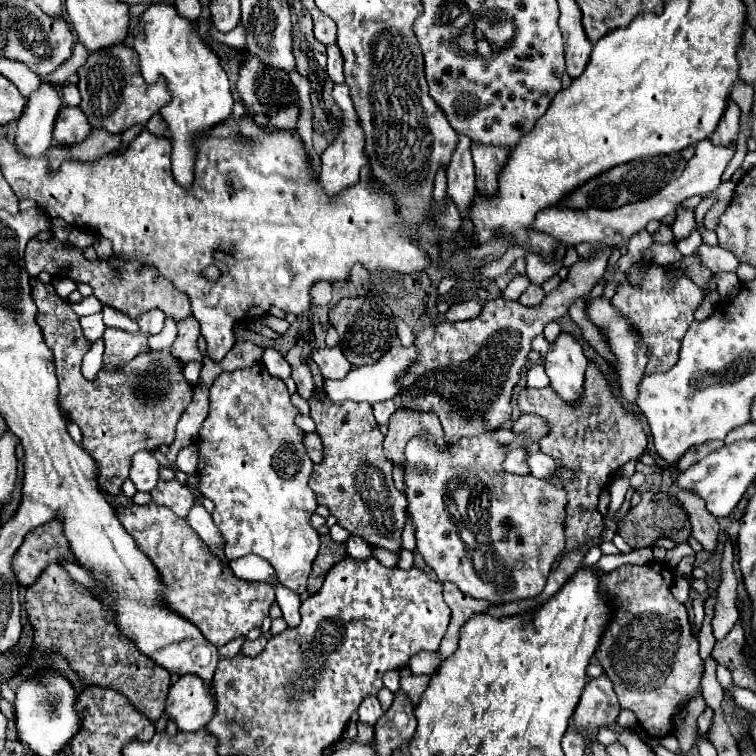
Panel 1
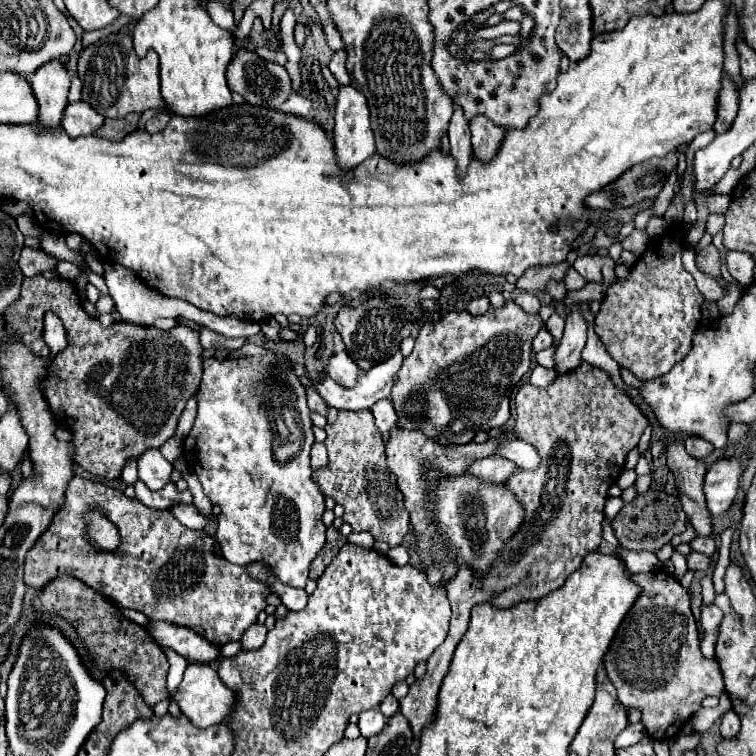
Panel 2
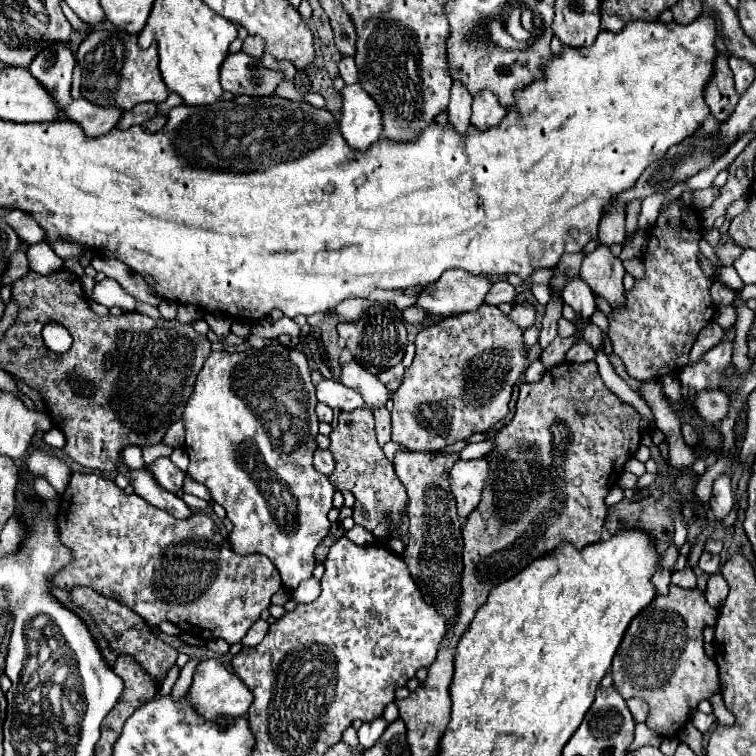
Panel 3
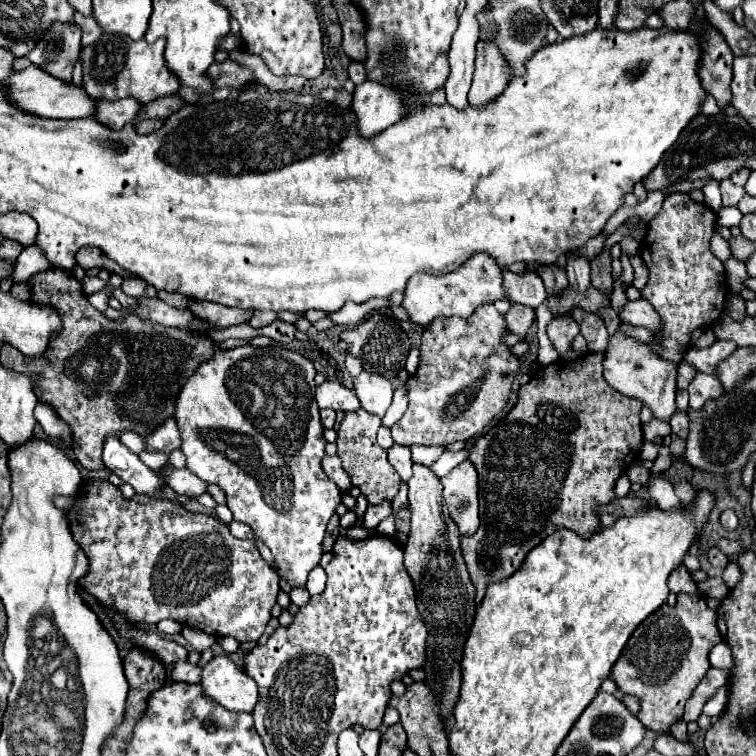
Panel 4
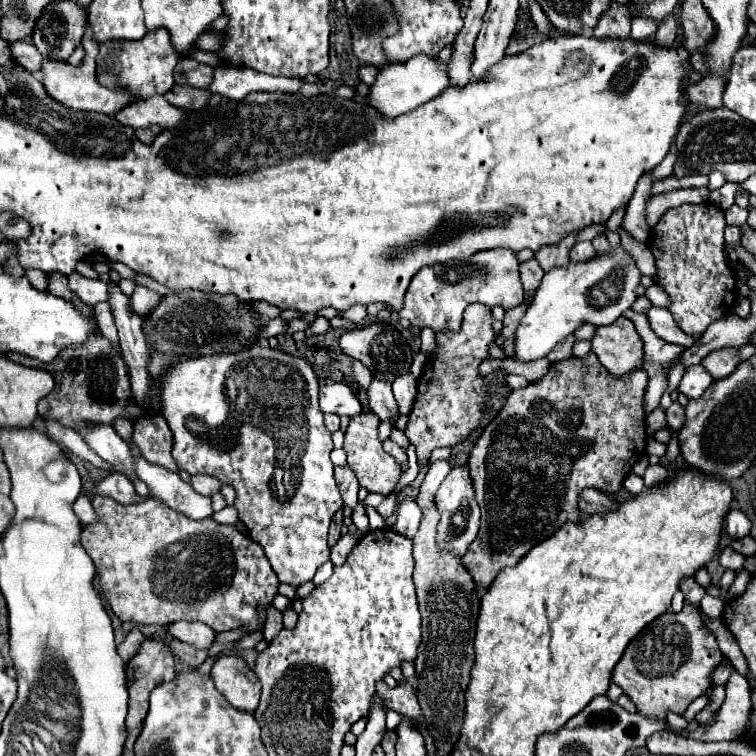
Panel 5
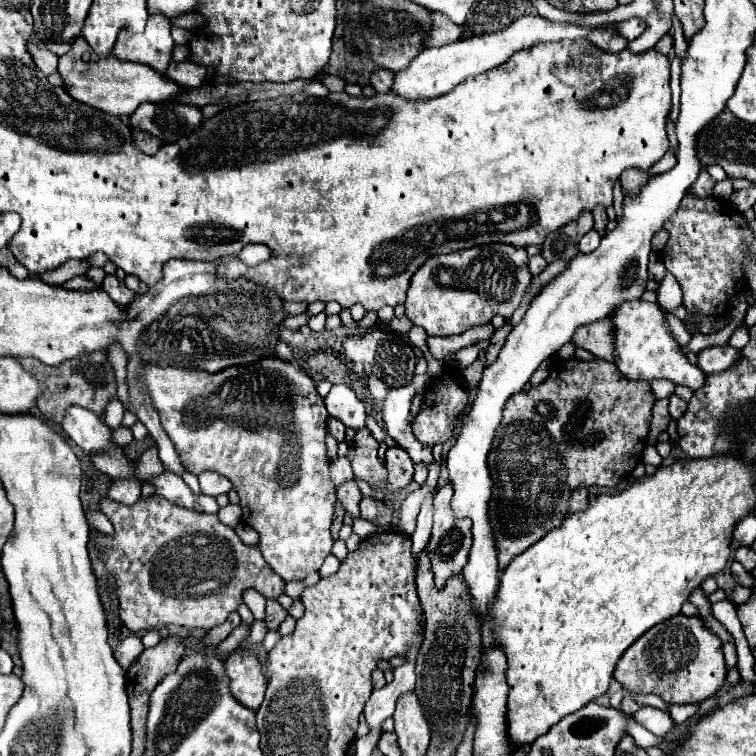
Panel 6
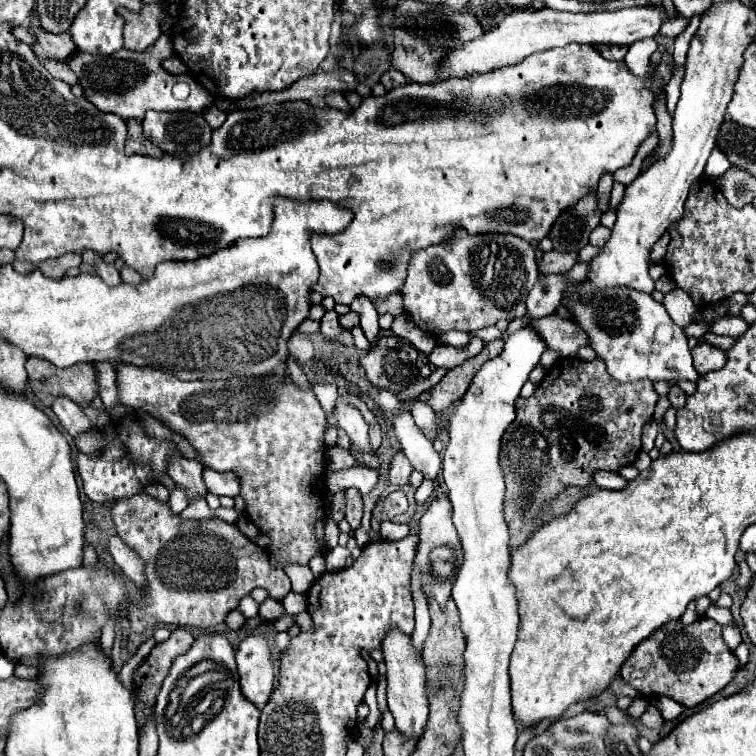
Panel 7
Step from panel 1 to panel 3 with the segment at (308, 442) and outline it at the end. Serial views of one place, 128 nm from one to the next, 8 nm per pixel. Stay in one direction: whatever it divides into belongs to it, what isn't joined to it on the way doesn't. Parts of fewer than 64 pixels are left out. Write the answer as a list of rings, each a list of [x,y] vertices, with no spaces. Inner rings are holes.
[[[316,448],[316,452],[314,452],[314,468],[320,470],[322,474],[326,474],[326,476],[332,474],[334,458],[332,458],[330,450],[320,450],[320,448]]]

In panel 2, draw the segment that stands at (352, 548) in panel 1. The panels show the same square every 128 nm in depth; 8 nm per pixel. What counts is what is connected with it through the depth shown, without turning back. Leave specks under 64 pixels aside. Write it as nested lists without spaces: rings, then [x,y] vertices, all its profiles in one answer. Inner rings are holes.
[[[352,532],[348,536],[348,540],[352,544],[358,544],[358,546],[364,546],[364,548],[372,548],[374,546],[374,538],[368,534],[368,532]]]

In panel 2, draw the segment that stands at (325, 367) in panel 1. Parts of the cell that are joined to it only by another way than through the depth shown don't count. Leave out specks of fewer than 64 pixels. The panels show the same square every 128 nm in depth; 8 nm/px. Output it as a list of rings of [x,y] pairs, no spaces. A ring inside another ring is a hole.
[[[338,352],[338,354],[334,354],[334,356],[328,360],[324,372],[326,372],[326,376],[330,376],[334,382],[350,388],[350,386],[356,384],[356,378],[358,378],[360,368],[356,368],[356,364],[352,362],[352,358],[350,358],[346,352]]]

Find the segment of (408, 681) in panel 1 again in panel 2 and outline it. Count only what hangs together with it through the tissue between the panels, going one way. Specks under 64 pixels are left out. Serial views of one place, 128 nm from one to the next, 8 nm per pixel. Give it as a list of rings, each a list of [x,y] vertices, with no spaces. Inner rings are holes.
[[[582,362],[576,372],[558,376],[548,388],[536,388],[532,384],[520,386],[516,394],[514,432],[518,432],[518,438],[532,444],[542,458],[540,468],[520,470],[520,474],[510,476],[506,482],[524,506],[526,518],[520,532],[506,544],[492,572],[488,572],[482,582],[472,576],[470,568],[460,568],[456,578],[446,584],[452,604],[450,632],[428,658],[426,674],[418,678],[400,700],[400,712],[410,720],[416,738],[420,738],[422,728],[434,718],[442,678],[468,628],[472,606],[492,602],[498,608],[510,608],[524,600],[540,600],[548,592],[560,588],[560,584],[580,568],[588,552],[598,550],[608,488],[622,474],[626,456],[638,446],[646,426],[646,416],[612,378],[586,362]]]

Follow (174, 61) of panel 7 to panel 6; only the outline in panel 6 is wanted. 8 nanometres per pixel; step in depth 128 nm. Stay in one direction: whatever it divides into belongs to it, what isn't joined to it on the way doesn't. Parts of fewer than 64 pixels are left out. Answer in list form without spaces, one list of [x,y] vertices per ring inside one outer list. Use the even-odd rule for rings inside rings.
[[[186,60],[186,62],[172,62],[168,66],[168,78],[184,88],[196,88],[202,86],[206,82],[206,68]]]

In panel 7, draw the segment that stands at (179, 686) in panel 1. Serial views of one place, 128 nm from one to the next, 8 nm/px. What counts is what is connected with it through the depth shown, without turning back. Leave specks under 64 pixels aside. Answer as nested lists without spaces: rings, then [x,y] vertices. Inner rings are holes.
[[[246,636],[236,650],[240,690],[256,708],[264,708],[274,688],[274,662],[264,636]]]

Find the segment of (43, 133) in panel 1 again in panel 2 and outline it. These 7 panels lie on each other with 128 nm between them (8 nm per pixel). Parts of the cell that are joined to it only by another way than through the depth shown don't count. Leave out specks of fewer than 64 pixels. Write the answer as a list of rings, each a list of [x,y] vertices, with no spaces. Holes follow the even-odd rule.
[[[52,60],[28,76],[28,84],[38,102],[40,128],[54,128],[62,120],[62,112],[68,104],[70,74],[60,60]]]

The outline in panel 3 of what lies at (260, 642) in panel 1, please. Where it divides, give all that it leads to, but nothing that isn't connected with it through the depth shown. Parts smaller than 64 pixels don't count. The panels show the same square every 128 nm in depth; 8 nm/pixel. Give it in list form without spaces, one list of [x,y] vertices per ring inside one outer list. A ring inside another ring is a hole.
[[[258,620],[256,624],[252,624],[252,628],[246,632],[244,640],[240,642],[242,646],[258,646],[262,642],[262,638],[268,632],[268,622],[266,620]]]

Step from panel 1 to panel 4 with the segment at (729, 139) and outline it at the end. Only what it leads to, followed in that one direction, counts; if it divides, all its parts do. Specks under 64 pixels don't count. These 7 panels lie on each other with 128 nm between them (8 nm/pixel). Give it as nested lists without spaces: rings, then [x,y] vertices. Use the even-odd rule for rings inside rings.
[[[710,28],[702,38],[702,62],[700,62],[700,82],[702,88],[714,96],[716,104],[720,108],[730,106],[732,92],[730,92],[730,80],[732,80],[732,50],[728,48],[726,40]]]

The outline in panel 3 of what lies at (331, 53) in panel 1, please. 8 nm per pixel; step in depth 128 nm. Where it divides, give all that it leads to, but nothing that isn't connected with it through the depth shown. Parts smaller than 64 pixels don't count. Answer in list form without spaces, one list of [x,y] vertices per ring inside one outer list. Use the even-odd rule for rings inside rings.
[[[342,58],[340,62],[338,62],[338,72],[340,72],[340,76],[342,76],[342,80],[346,82],[346,84],[354,84],[354,82],[358,82],[358,68],[356,68],[356,64],[354,64],[354,58]]]

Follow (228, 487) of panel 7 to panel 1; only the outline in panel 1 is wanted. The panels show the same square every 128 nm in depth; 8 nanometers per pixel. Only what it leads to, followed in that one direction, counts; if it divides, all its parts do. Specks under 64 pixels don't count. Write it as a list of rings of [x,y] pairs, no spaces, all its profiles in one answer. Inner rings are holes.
[[[150,450],[136,452],[132,456],[128,478],[134,482],[136,490],[140,490],[140,492],[150,492],[150,488],[156,486],[156,482],[158,482],[158,462],[154,460]]]

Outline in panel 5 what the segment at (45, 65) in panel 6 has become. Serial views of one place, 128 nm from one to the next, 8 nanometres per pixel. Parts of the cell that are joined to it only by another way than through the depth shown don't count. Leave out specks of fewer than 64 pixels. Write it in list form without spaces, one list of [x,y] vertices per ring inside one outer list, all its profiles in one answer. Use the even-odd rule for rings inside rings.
[[[14,42],[14,44],[8,44],[8,52],[10,52],[10,58],[30,70],[30,72],[36,72],[40,70],[40,64],[44,62],[44,58],[40,56],[40,52],[36,52],[36,48],[32,48],[32,42]]]

